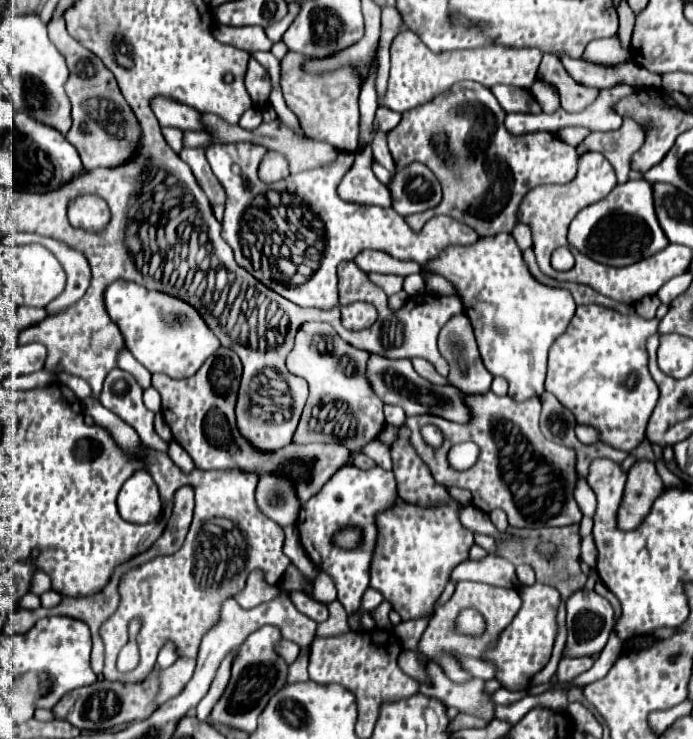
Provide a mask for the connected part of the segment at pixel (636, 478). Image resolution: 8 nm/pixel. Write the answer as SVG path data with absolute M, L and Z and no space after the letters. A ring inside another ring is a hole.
M647 458L637 460L629 470L623 504L619 508L619 528L637 530L643 518L651 512L653 500L663 490L663 482L655 470L655 464Z

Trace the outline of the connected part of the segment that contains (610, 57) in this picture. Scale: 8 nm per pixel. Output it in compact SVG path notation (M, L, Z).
M599 38L593 40L587 48L583 58L595 64L617 64L617 62L626 62L630 57L630 51L621 48L619 38Z

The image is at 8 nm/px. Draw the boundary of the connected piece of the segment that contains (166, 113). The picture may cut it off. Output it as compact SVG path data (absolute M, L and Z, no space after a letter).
M155 98L151 102L151 108L159 120L161 126L171 126L179 130L205 130L201 122L201 114L185 104L173 102L169 98Z

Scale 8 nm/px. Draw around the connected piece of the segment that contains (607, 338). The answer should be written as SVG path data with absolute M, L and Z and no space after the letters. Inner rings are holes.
M599 304L577 306L577 312L567 328L567 332L557 338L555 346L549 350L549 368L545 390L557 396L557 400L575 414L579 424L595 426L601 432L601 442L613 448L631 452L645 438L645 428L651 418L651 410L659 400L659 388L647 370L647 350L645 340L655 334L659 320L643 320L637 314L625 316Z

